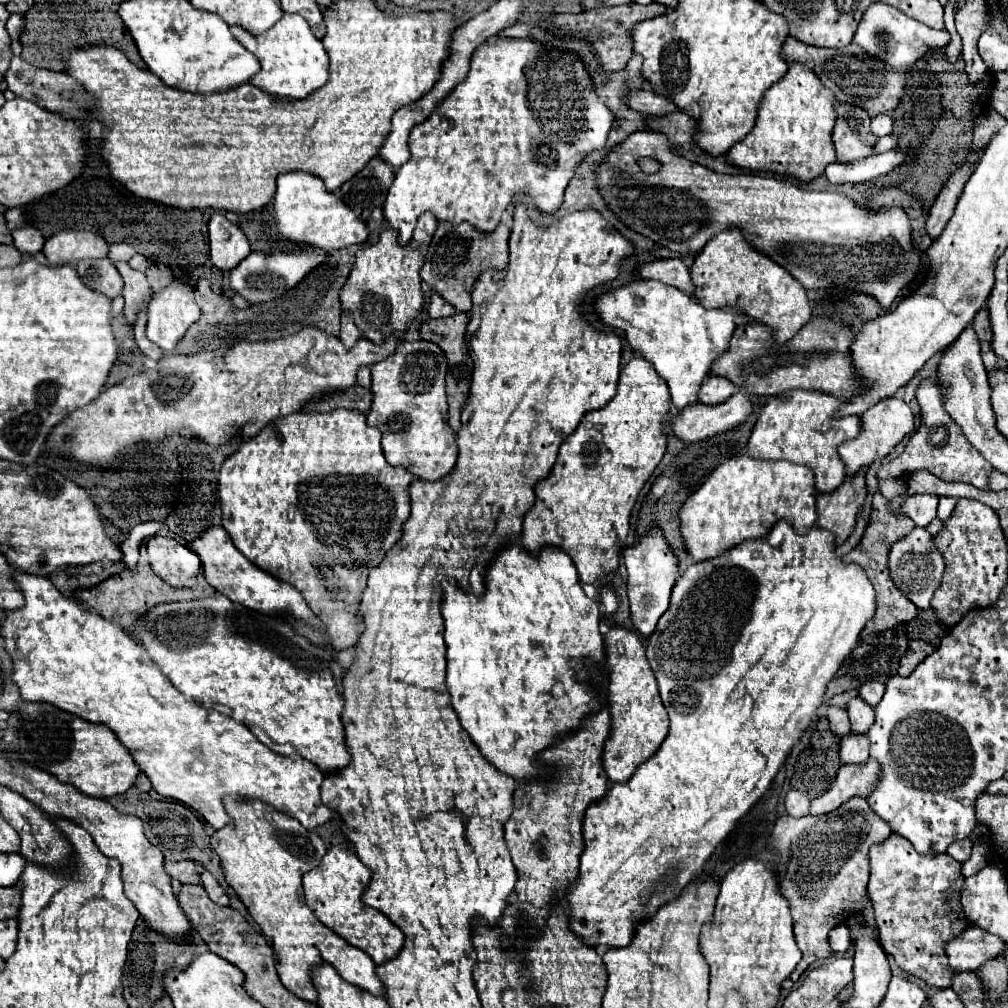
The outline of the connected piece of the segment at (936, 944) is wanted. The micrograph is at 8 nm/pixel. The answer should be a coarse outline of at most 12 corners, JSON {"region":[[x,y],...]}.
{"region":[[897,832],[871,846],[879,942],[949,988],[945,944],[971,924],[949,854]]}

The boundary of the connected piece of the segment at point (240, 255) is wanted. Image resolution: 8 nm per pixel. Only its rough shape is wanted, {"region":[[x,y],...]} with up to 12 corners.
{"region":[[209,220],[211,264],[233,270],[251,252],[239,226]]}

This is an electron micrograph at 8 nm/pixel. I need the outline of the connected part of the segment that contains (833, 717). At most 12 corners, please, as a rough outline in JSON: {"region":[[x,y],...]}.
{"region":[[829,706],[827,718],[831,732],[847,736],[849,716],[843,708]]}

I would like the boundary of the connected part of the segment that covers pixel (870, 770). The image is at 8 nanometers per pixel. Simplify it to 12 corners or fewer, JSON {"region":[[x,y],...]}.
{"region":[[841,764],[831,790],[811,802],[813,816],[829,814],[853,796],[875,790],[881,766]]}

